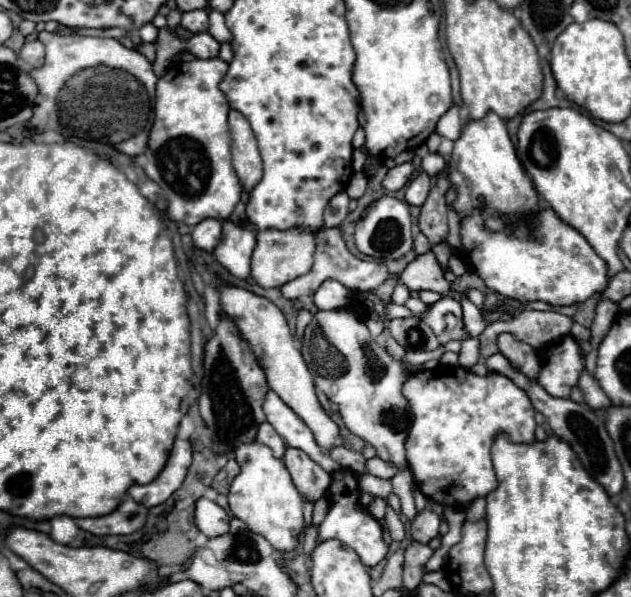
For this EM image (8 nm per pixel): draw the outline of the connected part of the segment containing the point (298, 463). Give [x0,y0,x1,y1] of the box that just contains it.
[282,447,332,501]

